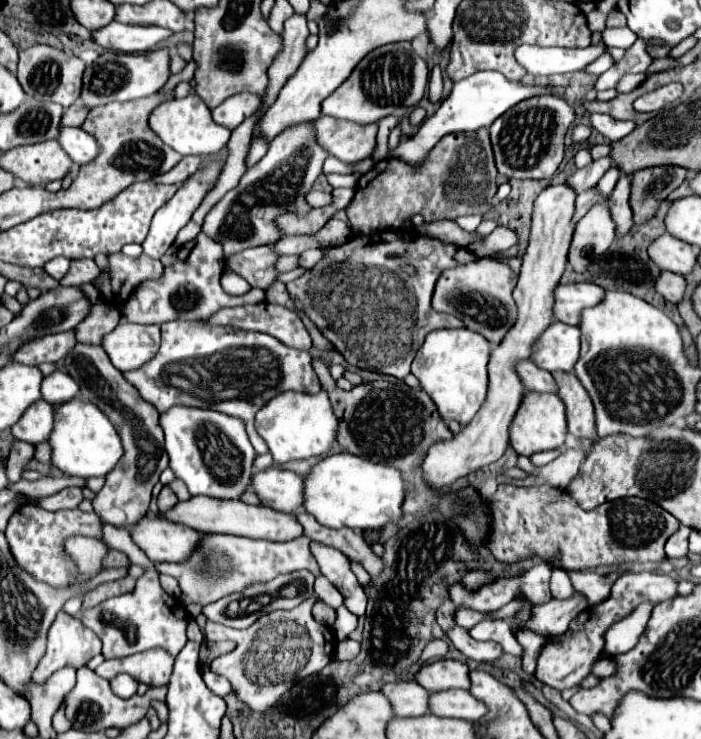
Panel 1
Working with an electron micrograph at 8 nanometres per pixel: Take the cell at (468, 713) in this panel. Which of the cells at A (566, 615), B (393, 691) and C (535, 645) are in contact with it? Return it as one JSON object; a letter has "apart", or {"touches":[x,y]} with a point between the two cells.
{"A":"apart","B":{"touches":[427,701]},"C":"apart"}

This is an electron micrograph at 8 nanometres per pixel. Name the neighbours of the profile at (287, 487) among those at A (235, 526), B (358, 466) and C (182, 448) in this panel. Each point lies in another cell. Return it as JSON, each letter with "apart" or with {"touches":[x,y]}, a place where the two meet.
{"A":{"touches":[277,510]},"B":{"touches":[302,493]},"C":{"touches":[251,478]}}

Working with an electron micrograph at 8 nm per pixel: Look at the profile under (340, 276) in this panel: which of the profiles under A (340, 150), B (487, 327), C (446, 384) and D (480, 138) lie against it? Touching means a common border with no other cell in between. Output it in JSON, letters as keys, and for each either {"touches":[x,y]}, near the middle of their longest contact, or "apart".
{"A":"apart","B":{"touches":[433,294]},"C":{"touches":[424,339]},"D":{"touches":[377,232]}}

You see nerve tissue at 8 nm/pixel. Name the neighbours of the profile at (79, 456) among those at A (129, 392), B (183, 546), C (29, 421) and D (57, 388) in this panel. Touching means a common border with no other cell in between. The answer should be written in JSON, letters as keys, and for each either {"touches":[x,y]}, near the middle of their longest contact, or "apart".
{"A":{"touches":[111,423]},"B":"apart","C":{"touches":[53,423]},"D":{"touches":[64,402]}}

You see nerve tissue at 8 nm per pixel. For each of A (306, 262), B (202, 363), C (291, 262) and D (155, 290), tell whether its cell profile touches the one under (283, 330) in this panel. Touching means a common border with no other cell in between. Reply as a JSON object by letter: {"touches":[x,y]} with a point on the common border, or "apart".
{"A":"apart","B":{"touches":[258,332]},"C":"apart","D":{"touches":[234,306]}}

